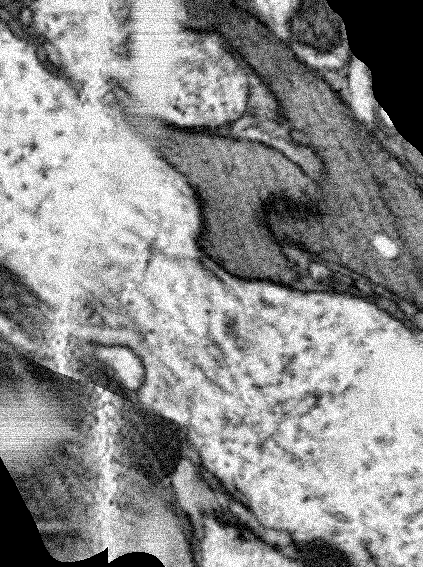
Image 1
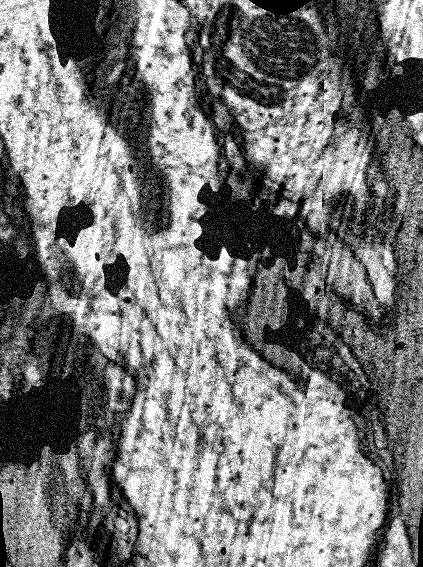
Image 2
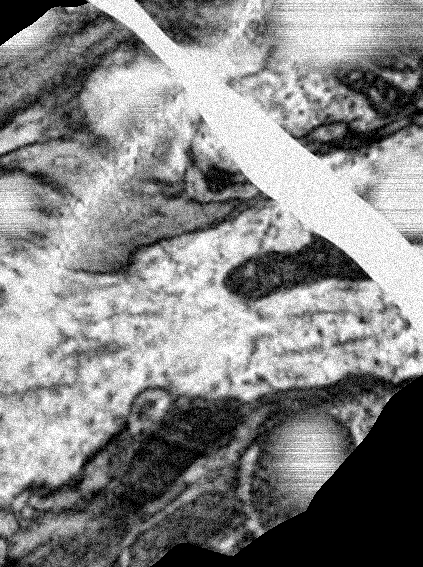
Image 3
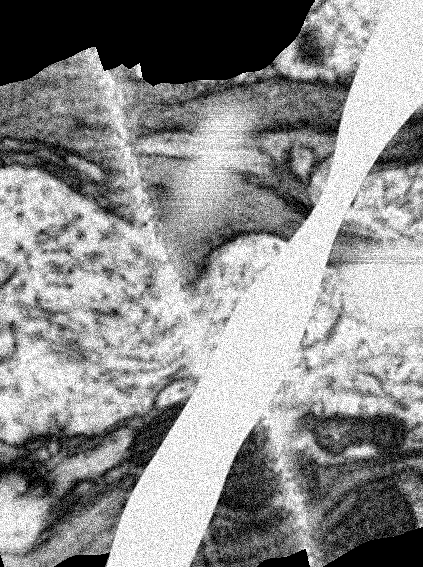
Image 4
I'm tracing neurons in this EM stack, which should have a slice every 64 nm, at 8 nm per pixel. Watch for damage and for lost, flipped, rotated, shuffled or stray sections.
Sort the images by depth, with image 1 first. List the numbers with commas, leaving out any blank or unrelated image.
1, 4, 2, 3

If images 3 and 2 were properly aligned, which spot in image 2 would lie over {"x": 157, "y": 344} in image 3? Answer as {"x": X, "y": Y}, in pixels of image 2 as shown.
{"x": 167, "y": 355}

